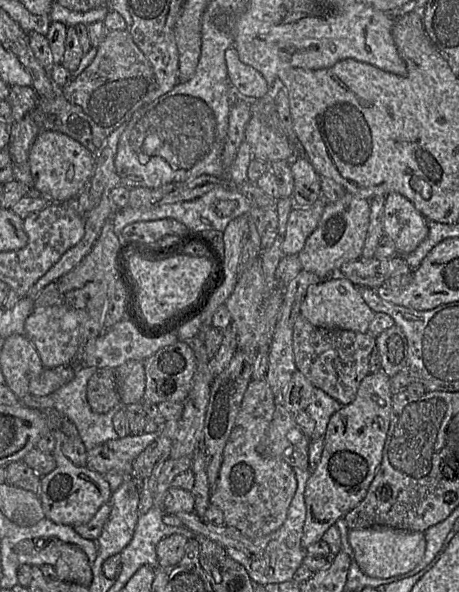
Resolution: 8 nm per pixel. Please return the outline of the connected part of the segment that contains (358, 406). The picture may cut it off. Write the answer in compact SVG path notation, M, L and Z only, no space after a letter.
M382 370L368 374L361 381L354 401L331 416L323 436L321 459L312 470L304 491L306 518L302 547L306 549L321 540L329 527L364 499L382 461L391 418L391 377Z

